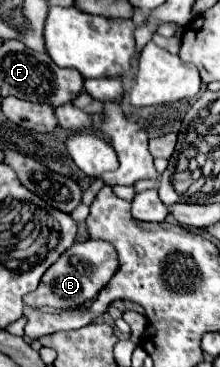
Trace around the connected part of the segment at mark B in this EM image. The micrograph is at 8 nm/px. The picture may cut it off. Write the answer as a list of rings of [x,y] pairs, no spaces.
[[[97,239],[75,243],[59,257],[57,263],[53,263],[45,271],[39,287],[33,293],[27,293],[23,297],[23,303],[29,307],[75,309],[81,307],[85,301],[95,299],[97,293],[109,283],[113,273],[117,273],[117,251],[113,249],[113,245],[107,245],[105,241],[97,241]]]

